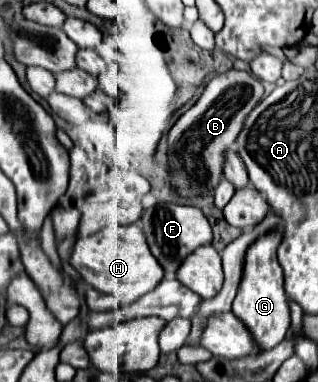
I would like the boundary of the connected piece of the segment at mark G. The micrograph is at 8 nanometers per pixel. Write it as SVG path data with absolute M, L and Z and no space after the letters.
M283 227L271 229L255 239L245 253L243 279L233 301L233 313L251 329L261 351L273 349L289 331L289 301L283 291L283 269L277 261L277 247L283 241Z

